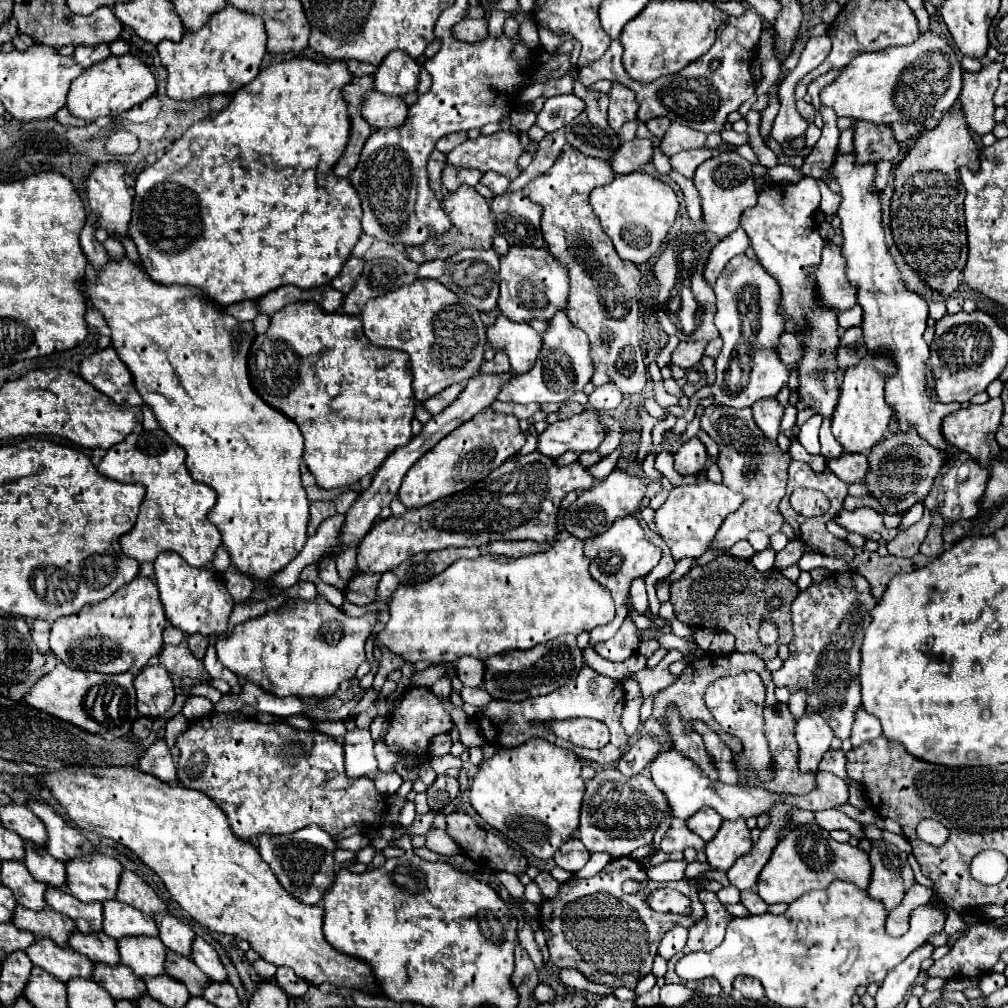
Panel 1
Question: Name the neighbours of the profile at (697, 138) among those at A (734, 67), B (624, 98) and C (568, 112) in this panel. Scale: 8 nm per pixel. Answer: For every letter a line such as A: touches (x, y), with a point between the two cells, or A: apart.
A: touches (689, 127)
B: apart
C: apart

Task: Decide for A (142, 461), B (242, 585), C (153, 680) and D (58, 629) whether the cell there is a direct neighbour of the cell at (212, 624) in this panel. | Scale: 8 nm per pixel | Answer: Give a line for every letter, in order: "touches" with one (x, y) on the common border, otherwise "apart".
A: touches (180, 557)
B: touches (227, 590)
C: apart
D: touches (160, 598)

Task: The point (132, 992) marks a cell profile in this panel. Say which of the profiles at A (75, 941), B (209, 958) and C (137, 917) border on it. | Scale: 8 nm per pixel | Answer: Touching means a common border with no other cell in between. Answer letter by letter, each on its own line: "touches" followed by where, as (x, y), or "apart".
A: touches (108, 965)
B: apart
C: apart

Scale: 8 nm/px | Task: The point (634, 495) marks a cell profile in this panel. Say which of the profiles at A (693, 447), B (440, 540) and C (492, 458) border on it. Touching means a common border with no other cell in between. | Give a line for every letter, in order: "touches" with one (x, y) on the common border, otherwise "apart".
A: apart
B: touches (587, 488)
C: apart

